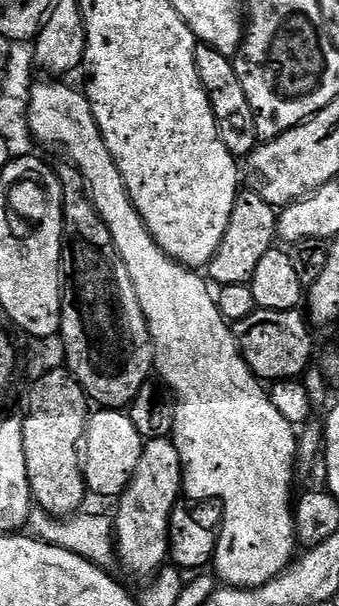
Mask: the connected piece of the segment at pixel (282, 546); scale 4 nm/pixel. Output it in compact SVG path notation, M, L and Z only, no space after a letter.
M50 82L54 84L35 83L30 92L29 108L27 110L27 122L30 124L30 132L33 139L43 144L46 148L55 148L58 152L63 152L65 159L77 168L82 179L86 181L88 195L94 204L95 210L100 214L100 218L105 222L107 230L112 234L112 242L116 246L116 250L120 254L120 258L126 264L128 274L134 283L136 290L136 298L140 302L140 306L146 315L146 327L150 329L150 338L154 342L154 367L157 375L162 375L162 380L168 387L174 391L174 400L178 405L174 408L174 432L172 428L172 439L176 450L180 454L180 462L182 463L182 491L191 500L200 500L203 502L217 502L222 510L222 526L218 530L218 545L216 546L216 554L212 565L213 571L216 573L217 579L223 585L232 588L259 588L264 586L269 580L274 580L281 576L287 568L290 567L295 559L296 551L299 547L298 533L296 531L296 521L294 519L294 508L292 501L295 499L294 480L296 481L296 465L298 463L298 432L295 425L288 422L288 418L284 418L280 414L280 410L276 410L276 406L272 406L269 391L264 387L263 381L255 376L254 372L248 366L248 362L244 362L244 358L238 349L238 343L234 337L231 325L223 318L218 309L218 301L215 293L212 291L211 285L205 279L201 280L197 271L185 268L184 265L178 264L169 256L164 254L164 250L160 250L160 246L152 238L152 234L148 230L148 226L144 226L144 222L140 218L140 214L136 210L136 206L131 202L128 190L124 186L124 178L120 178L120 170L116 166L116 162L112 158L112 154L108 150L108 146L104 142L104 138L98 129L96 118L92 114L92 106L89 100L81 91L78 92L68 85L62 84L66 82Z

